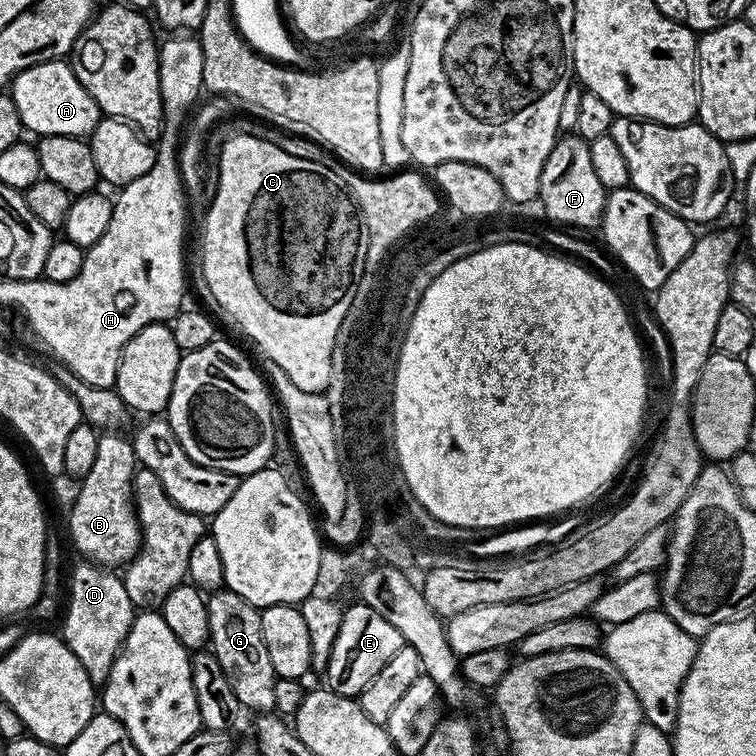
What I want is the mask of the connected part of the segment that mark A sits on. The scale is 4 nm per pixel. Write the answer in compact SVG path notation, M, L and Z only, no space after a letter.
M67 59L43 61L22 70L10 83L10 95L18 106L21 125L37 137L79 136L91 137L92 131L102 119L100 107L90 98L88 91L78 82L71 63Z

